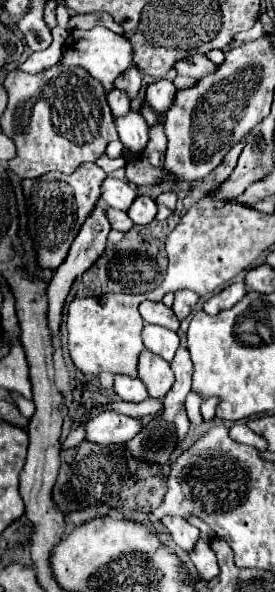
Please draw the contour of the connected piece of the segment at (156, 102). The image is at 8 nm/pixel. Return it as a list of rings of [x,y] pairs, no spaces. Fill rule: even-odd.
[[[156,80],[146,88],[146,100],[152,106],[152,110],[156,110],[158,114],[164,114],[170,104],[174,102],[176,96],[176,88],[170,80]]]

